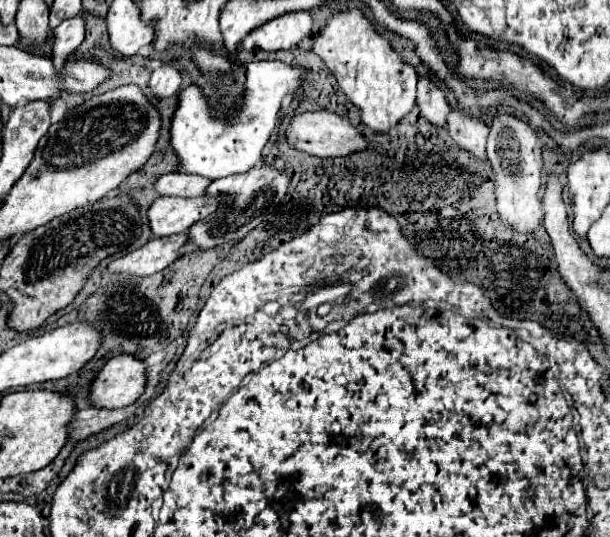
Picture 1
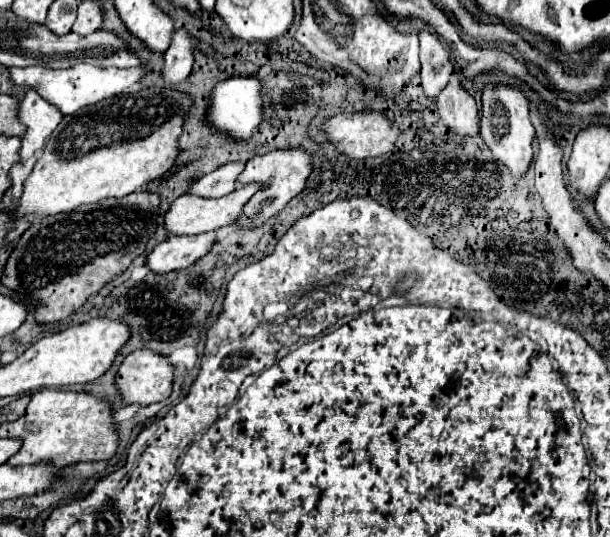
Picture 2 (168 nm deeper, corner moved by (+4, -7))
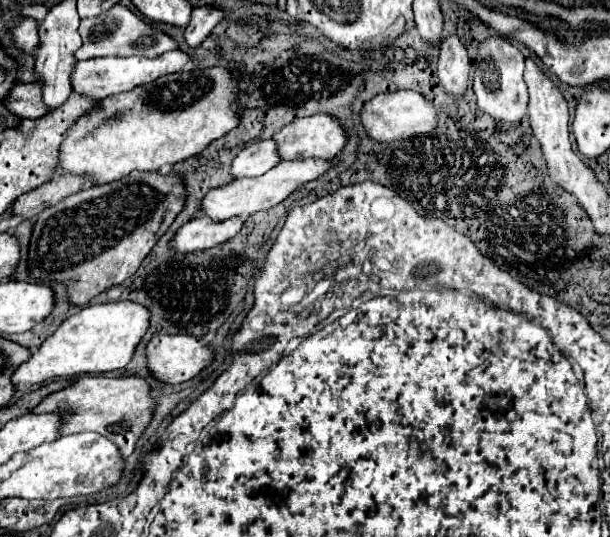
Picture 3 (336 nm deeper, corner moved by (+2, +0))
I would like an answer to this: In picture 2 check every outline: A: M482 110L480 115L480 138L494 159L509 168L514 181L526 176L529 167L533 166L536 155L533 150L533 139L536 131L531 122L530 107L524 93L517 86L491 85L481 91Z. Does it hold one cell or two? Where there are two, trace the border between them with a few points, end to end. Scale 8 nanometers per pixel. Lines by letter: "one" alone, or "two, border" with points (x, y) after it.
A: one

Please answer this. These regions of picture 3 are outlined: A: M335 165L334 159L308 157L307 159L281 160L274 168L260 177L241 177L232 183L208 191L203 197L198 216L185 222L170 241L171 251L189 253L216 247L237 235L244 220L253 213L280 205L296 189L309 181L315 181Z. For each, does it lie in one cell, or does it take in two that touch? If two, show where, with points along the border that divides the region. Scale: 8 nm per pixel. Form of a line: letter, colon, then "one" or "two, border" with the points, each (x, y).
A: two, border (197, 216), (206, 214), (216, 219), (238, 216), (244, 219)

